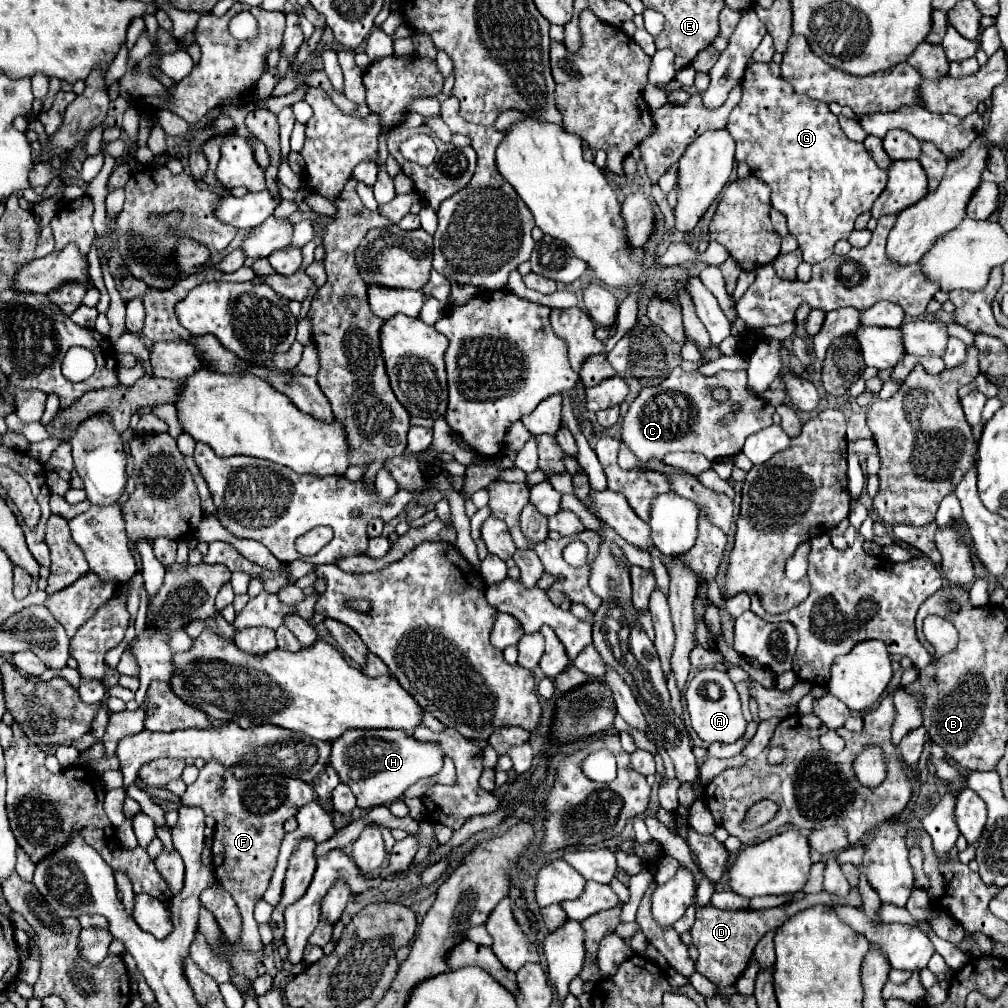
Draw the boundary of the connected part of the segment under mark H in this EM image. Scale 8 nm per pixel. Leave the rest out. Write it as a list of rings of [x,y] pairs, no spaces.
[[[348,730],[332,742],[330,760],[340,780],[356,794],[358,808],[370,810],[402,798],[404,790],[420,778],[438,774],[442,756],[444,754],[436,744],[422,744],[402,730]]]

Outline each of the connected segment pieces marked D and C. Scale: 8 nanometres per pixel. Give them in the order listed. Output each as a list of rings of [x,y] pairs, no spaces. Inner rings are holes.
[[[852,888],[846,898],[838,898],[838,896],[832,896],[830,892],[820,890],[818,894],[806,894],[802,900],[794,900],[790,904],[770,908],[770,910],[760,910],[760,912],[758,910],[718,910],[714,906],[696,908],[696,922],[690,930],[692,944],[700,952],[696,970],[700,974],[704,974],[716,986],[732,986],[742,976],[742,972],[746,970],[746,966],[752,958],[752,952],[754,952],[756,944],[760,942],[760,938],[766,932],[776,930],[778,926],[782,926],[796,912],[806,910],[808,906],[814,906],[814,904],[860,908],[860,892],[856,892],[856,888]]]
[[[680,366],[672,370],[672,374],[660,384],[652,388],[644,388],[640,396],[630,404],[624,420],[622,420],[622,442],[636,454],[640,460],[650,460],[650,458],[662,458],[668,452],[698,452],[706,456],[708,460],[718,460],[726,456],[736,456],[742,450],[744,440],[772,424],[772,414],[774,406],[766,404],[758,396],[750,396],[746,388],[746,372],[726,372],[720,370],[714,376],[704,376],[698,370],[684,372]],[[714,388],[726,388],[730,392],[730,398],[726,402],[716,402],[712,396]],[[732,404],[738,404],[738,410],[732,410]]]

